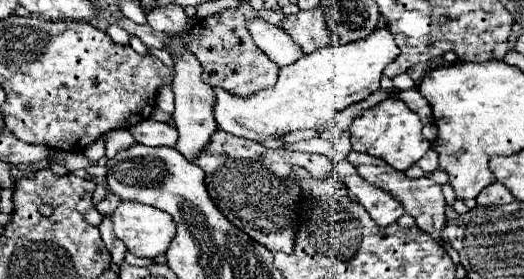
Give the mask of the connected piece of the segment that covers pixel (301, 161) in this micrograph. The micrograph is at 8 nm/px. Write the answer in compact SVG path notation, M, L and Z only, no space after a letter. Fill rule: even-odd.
M215 131L209 149L193 161L205 171L205 187L215 207L253 241L269 247L271 253L293 253L293 235L301 221L301 187L297 185L291 167L305 167L313 177L321 179L333 171L333 163L325 155L311 155L301 151L265 149L257 141L241 139L225 131ZM215 177L215 185L213 185Z

